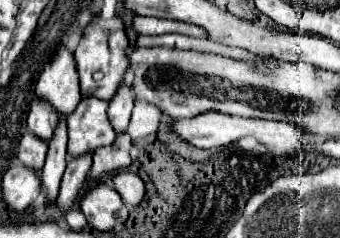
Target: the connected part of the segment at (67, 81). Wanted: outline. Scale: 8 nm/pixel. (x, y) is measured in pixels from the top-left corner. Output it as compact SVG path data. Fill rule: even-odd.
M60 47L36 83L36 97L50 103L62 119L68 119L80 103L76 63L70 51Z

